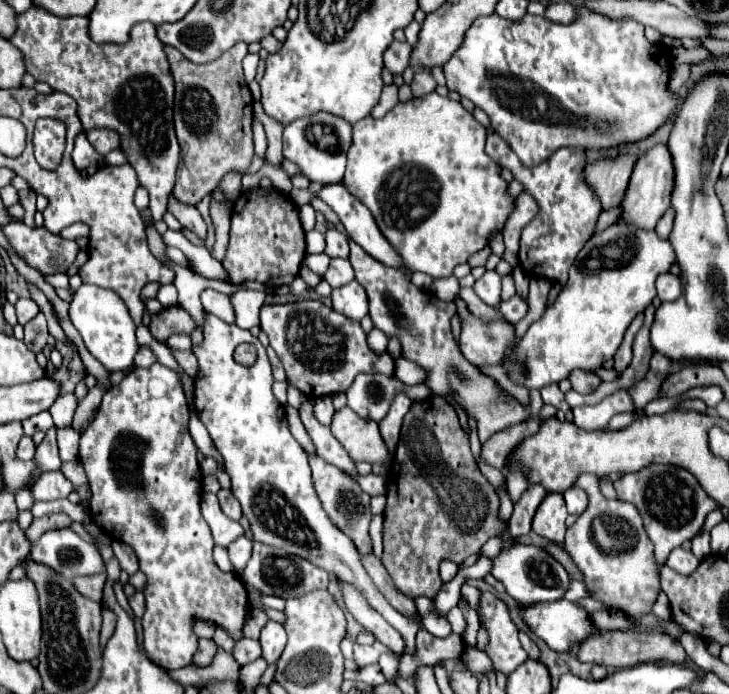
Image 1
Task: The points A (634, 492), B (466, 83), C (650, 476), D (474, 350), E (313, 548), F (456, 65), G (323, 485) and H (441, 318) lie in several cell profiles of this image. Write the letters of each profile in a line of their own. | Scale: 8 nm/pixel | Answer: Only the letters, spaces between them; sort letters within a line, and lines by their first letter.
A C
B F
D
E
G
H

